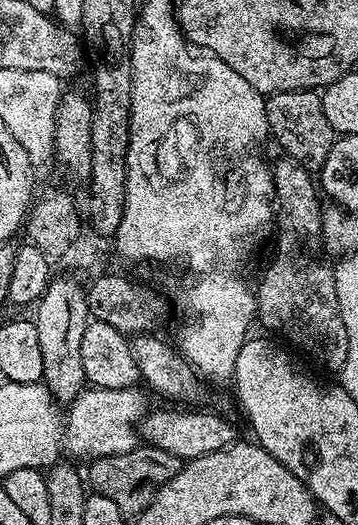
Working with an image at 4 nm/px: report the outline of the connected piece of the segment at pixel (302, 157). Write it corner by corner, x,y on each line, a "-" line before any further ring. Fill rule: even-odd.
293,89
292,91
275,91
266,96
267,130
284,147
290,158
297,160
305,169
318,173
325,165
325,157
329,157
329,149
333,149
336,141
335,130
325,117
323,96
318,90

